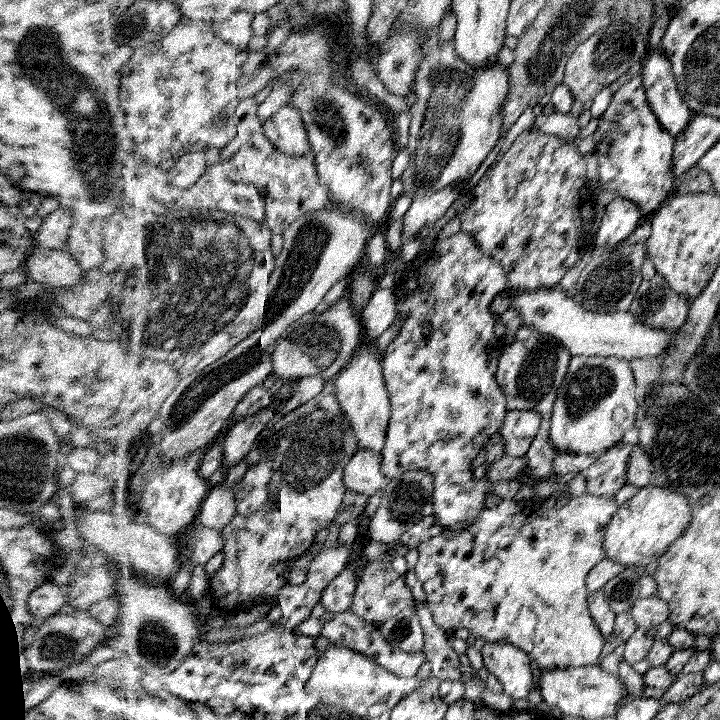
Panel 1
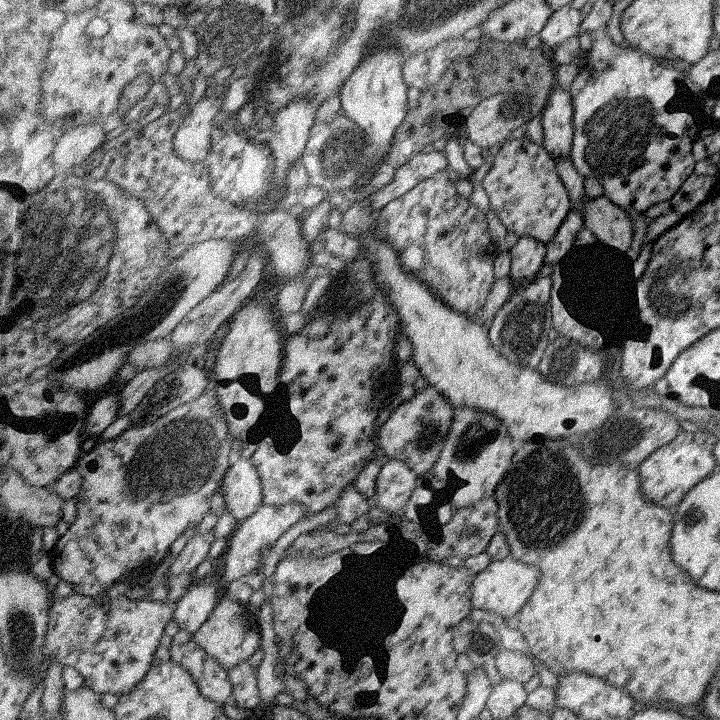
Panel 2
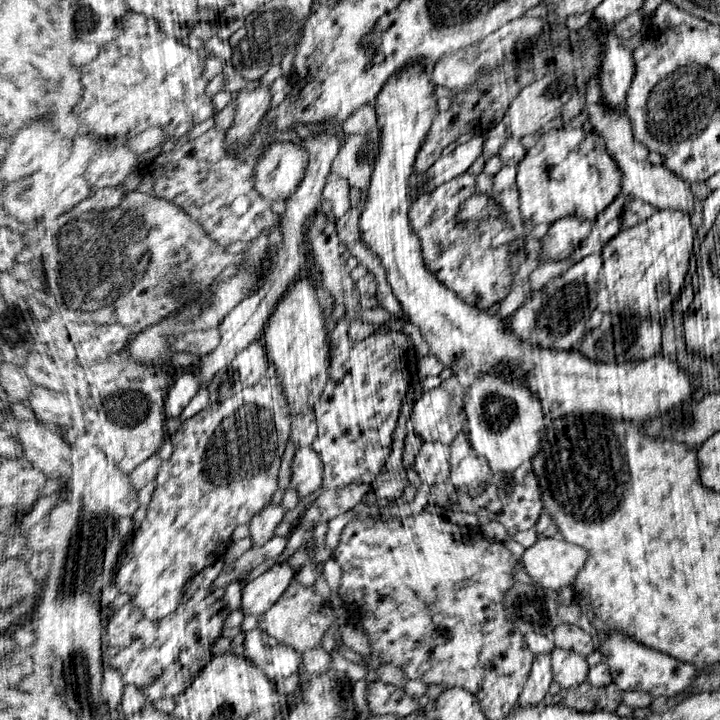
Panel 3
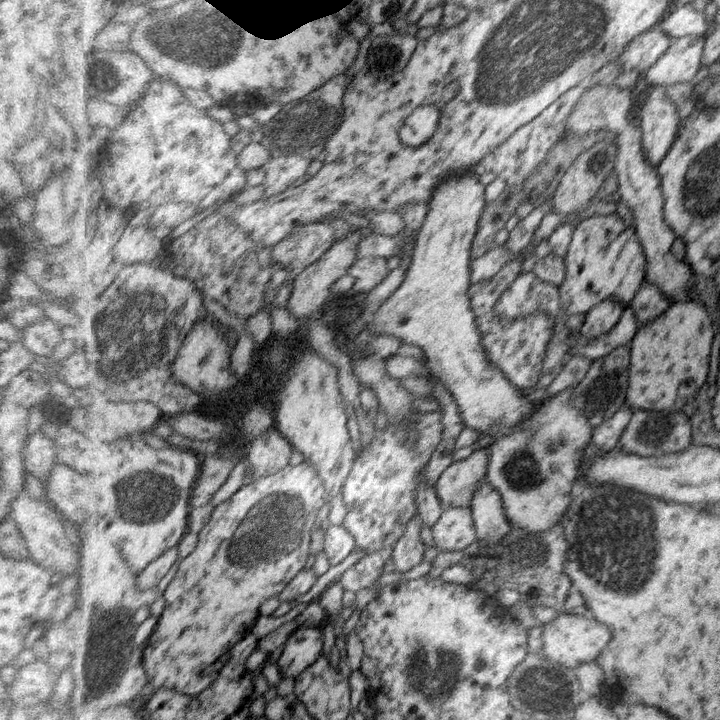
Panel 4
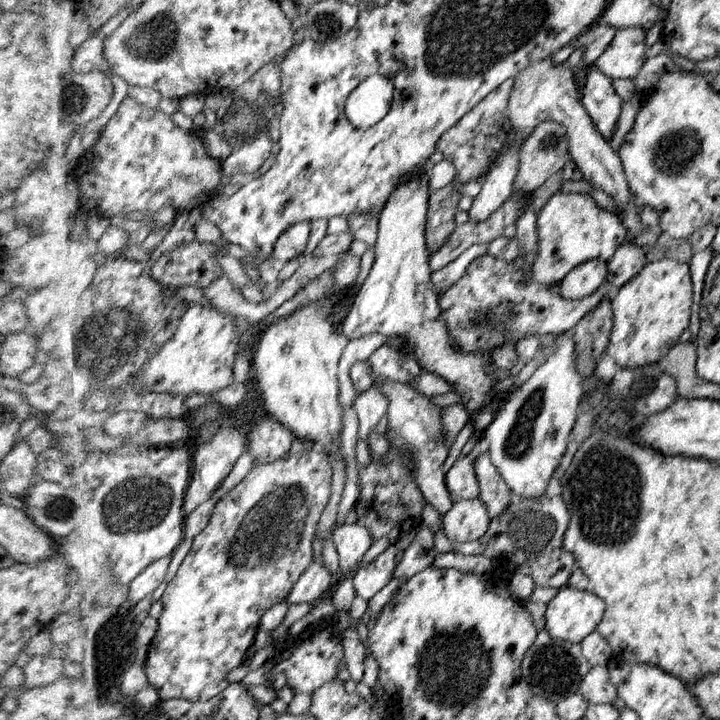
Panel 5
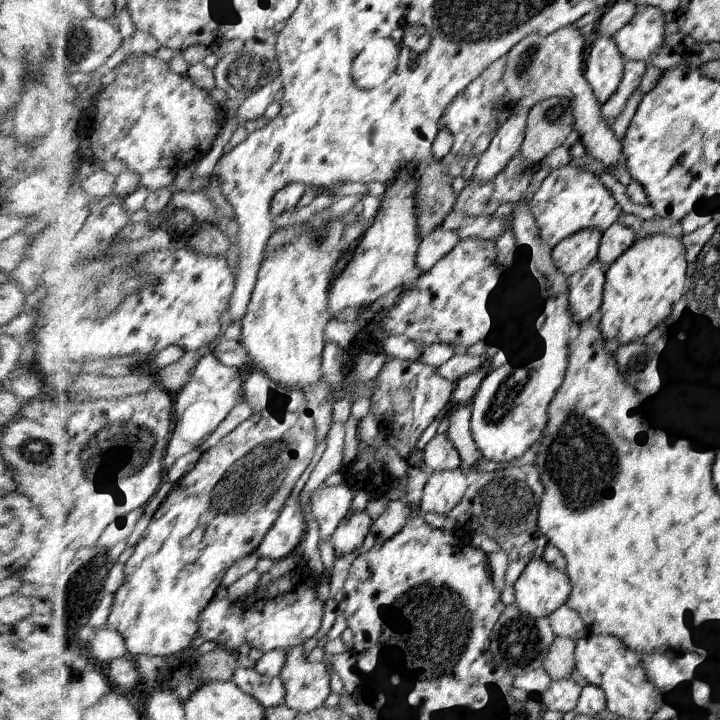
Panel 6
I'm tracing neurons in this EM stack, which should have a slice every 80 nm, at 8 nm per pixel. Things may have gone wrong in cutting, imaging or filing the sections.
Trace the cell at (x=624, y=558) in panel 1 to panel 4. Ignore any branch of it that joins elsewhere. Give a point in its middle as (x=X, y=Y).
(x=574, y=640)

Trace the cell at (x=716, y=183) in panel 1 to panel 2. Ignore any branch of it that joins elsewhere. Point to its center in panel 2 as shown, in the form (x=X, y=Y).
(x=611, y=226)

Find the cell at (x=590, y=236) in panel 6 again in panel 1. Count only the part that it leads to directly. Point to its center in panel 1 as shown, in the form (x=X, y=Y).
(x=622, y=218)

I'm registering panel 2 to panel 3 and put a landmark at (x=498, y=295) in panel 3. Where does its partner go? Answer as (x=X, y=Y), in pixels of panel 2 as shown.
(x=477, y=300)

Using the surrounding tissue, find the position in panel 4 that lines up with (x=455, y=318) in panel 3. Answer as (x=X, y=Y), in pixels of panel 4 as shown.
(x=499, y=393)

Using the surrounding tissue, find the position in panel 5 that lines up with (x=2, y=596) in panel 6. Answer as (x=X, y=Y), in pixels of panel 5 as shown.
(x=31, y=655)

